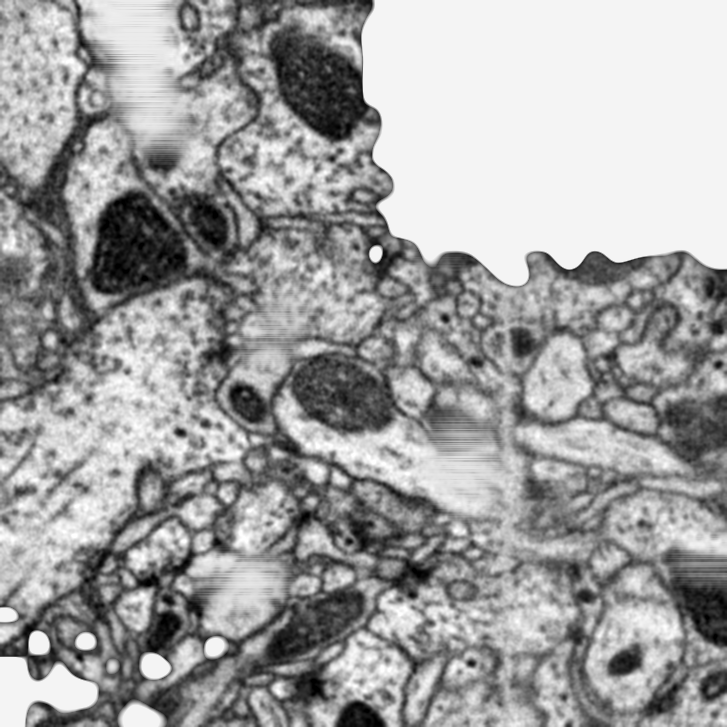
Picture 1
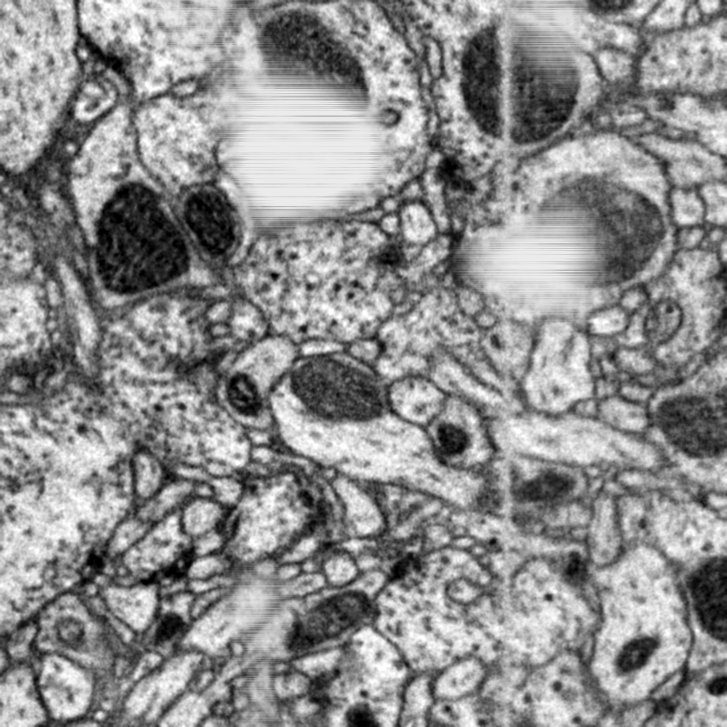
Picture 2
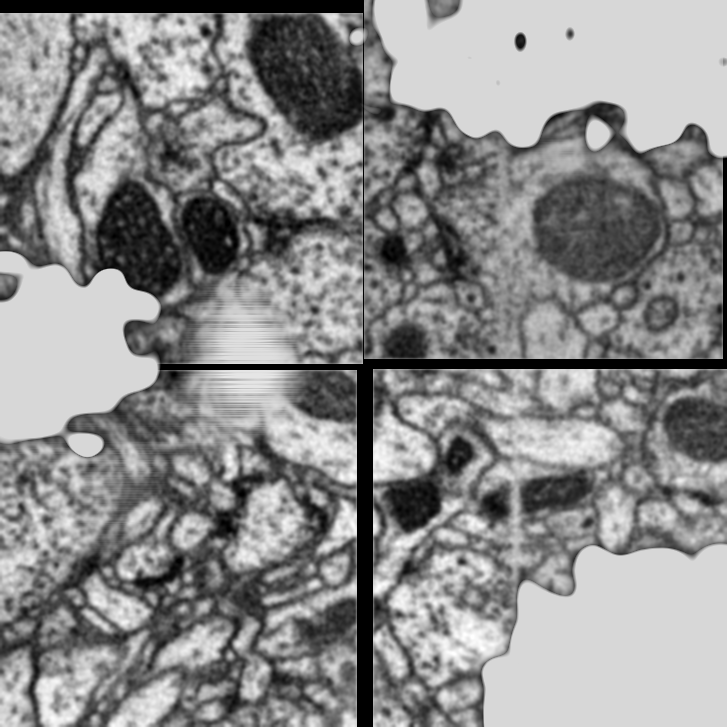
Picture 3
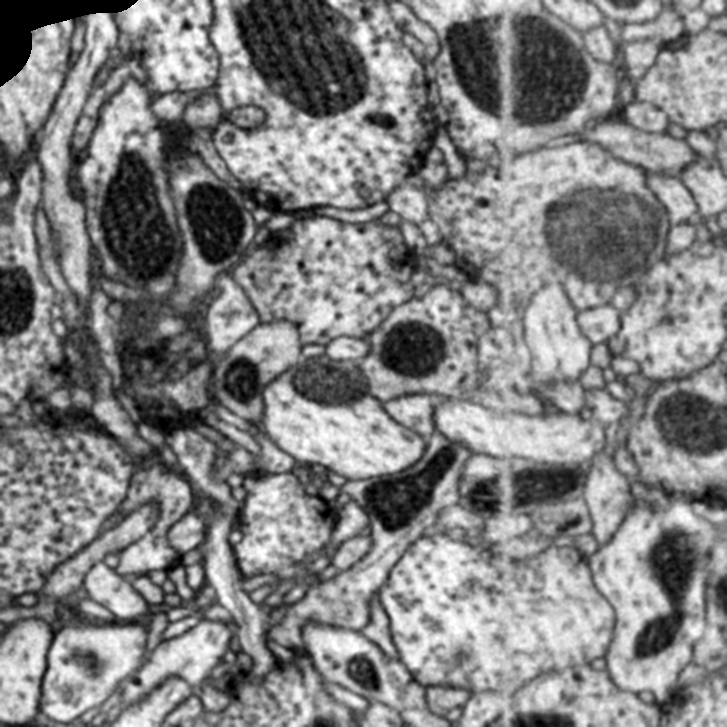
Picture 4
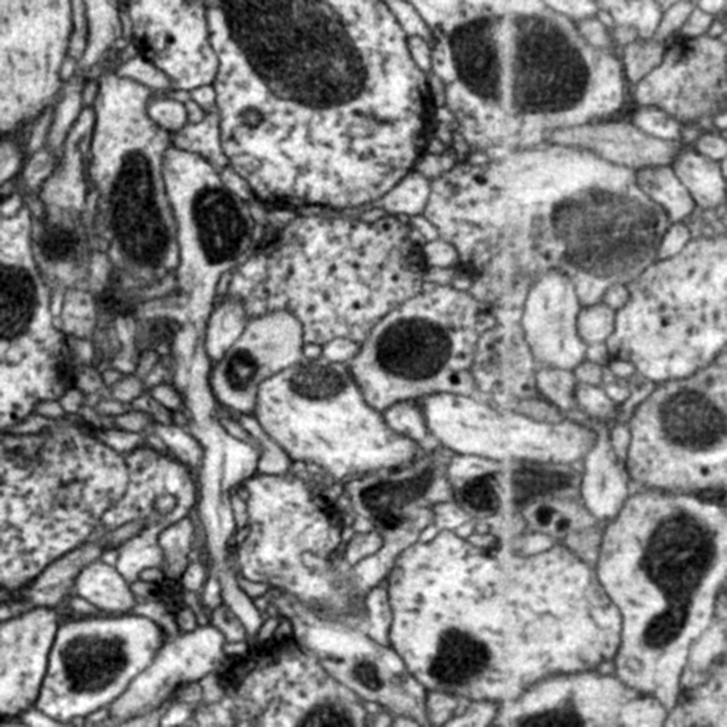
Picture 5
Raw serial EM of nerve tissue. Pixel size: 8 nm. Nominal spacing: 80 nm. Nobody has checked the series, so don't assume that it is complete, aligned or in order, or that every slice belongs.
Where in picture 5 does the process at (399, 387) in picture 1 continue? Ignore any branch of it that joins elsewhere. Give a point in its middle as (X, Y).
(405, 418)

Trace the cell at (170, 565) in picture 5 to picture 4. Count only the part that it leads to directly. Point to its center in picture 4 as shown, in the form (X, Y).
(186, 534)

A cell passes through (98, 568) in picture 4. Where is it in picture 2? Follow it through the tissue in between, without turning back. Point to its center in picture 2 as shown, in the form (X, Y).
(136, 606)

